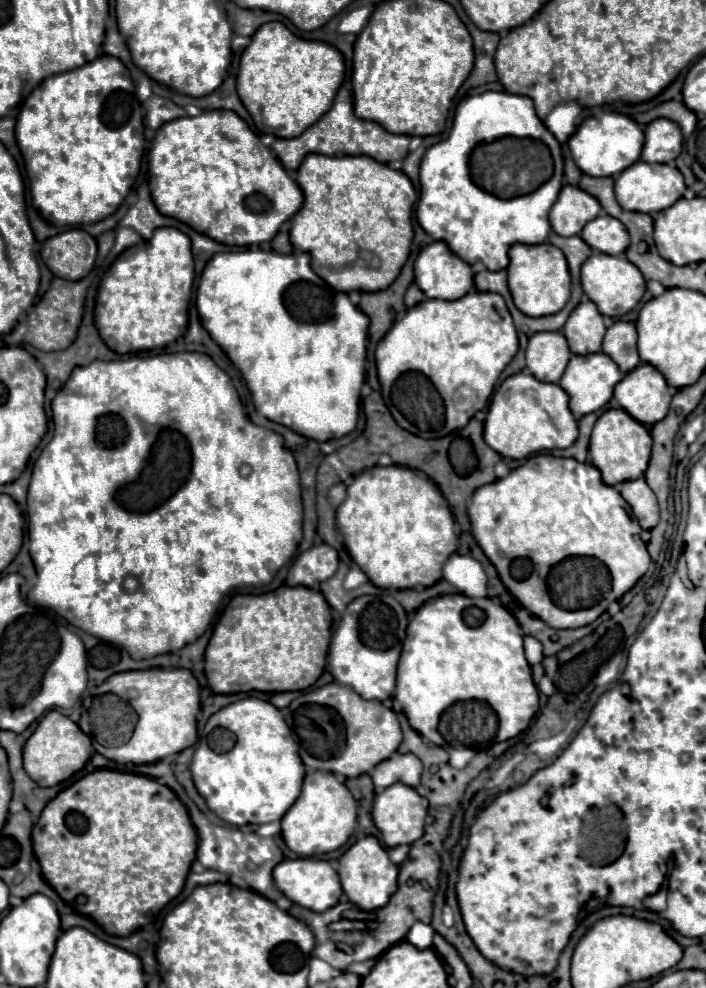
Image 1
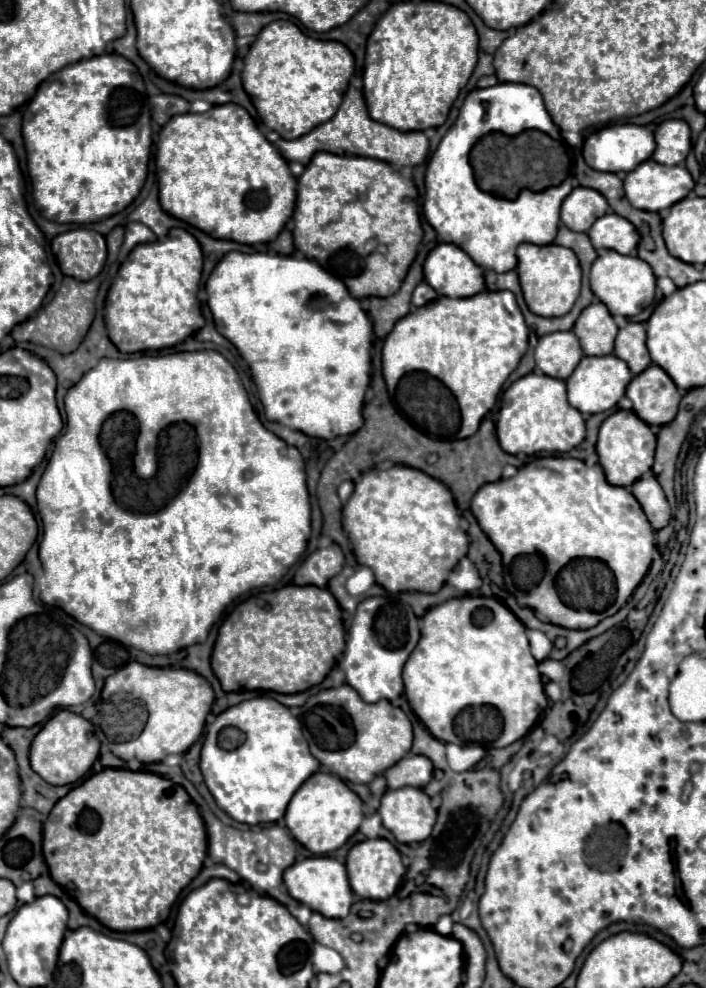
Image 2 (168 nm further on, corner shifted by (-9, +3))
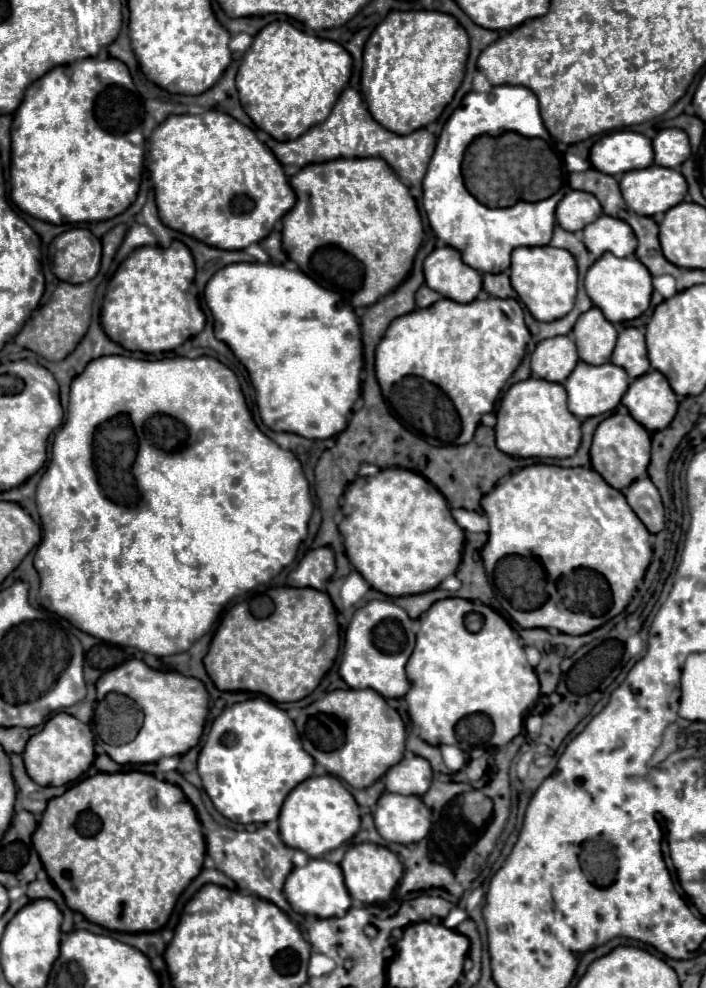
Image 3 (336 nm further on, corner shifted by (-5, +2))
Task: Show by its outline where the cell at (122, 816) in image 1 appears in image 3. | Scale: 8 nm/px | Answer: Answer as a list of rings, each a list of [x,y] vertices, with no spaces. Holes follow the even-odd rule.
[[[98,772],[90,778],[84,778],[82,782],[74,784],[72,788],[68,788],[62,796],[52,798],[48,802],[48,808],[44,812],[44,818],[40,820],[36,832],[34,832],[34,848],[50,876],[50,880],[56,884],[56,888],[64,894],[66,904],[80,912],[86,920],[108,928],[108,930],[116,930],[116,932],[154,932],[158,928],[162,928],[170,914],[172,908],[178,900],[178,896],[182,894],[182,890],[198,876],[198,872],[202,870],[202,862],[206,856],[206,844],[204,844],[204,836],[202,836],[202,826],[198,822],[196,826],[196,812],[194,806],[188,802],[188,798],[184,796],[184,792],[164,780],[156,780],[152,774],[144,774],[144,772],[116,772],[116,774],[106,774],[106,772]]]

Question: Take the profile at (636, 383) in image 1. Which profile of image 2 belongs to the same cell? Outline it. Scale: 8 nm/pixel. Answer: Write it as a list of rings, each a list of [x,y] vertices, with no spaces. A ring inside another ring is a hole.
[[[650,365],[636,375],[626,389],[626,397],[632,401],[634,413],[648,425],[670,423],[676,417],[682,399],[674,381],[658,365]]]

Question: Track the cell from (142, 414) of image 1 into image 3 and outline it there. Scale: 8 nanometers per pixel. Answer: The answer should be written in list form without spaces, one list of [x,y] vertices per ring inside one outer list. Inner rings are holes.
[[[100,356],[92,360],[72,382],[66,422],[54,436],[52,460],[38,482],[36,506],[42,520],[42,542],[34,554],[34,568],[40,574],[41,605],[98,640],[132,646],[160,658],[188,650],[212,630],[220,616],[222,619],[224,606],[228,606],[230,600],[246,598],[246,593],[253,591],[258,584],[270,582],[292,564],[302,540],[307,537],[308,520],[312,514],[310,488],[298,458],[258,430],[234,372],[210,356],[194,360],[182,356],[162,360]]]

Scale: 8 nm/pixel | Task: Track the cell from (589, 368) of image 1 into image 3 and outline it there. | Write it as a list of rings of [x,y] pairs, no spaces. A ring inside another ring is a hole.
[[[580,360],[564,382],[564,388],[568,392],[568,410],[580,420],[586,420],[586,418],[598,416],[598,414],[606,414],[620,404],[620,398],[626,392],[628,384],[630,384],[628,374],[620,366],[614,366],[612,362],[592,366],[592,364],[586,364]]]

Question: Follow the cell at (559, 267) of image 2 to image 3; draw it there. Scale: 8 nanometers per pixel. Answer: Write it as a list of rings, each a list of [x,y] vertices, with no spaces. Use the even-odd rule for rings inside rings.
[[[554,246],[516,248],[512,252],[510,282],[512,288],[518,292],[520,300],[526,304],[526,308],[536,320],[552,322],[566,316],[574,306],[576,286],[578,286],[576,260],[568,250],[554,248]]]

